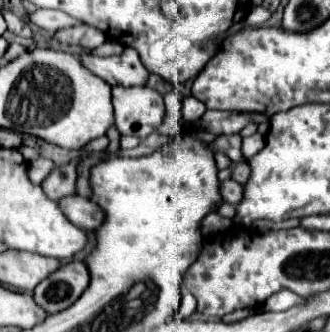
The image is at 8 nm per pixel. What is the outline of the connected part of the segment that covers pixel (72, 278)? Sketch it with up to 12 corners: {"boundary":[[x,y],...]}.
{"boundary":[[83,261],[53,271],[33,297],[49,315],[71,307],[89,285]]}

